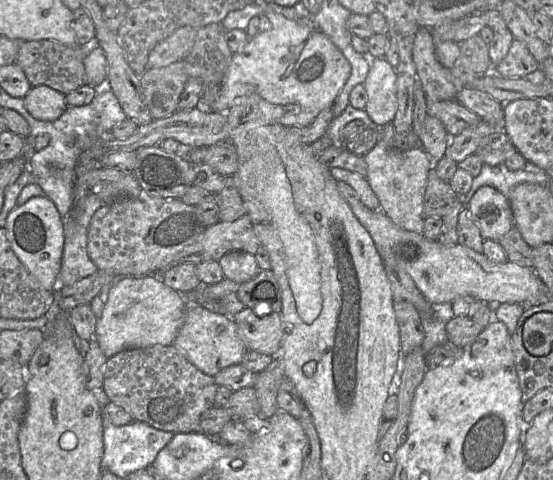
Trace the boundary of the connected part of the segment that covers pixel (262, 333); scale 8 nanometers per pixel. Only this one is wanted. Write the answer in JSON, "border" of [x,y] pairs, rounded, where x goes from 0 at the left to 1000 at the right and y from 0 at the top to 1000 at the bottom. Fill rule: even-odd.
{"border":[[[443,640],[418,663],[448,731],[503,740],[514,698],[506,652],[467,658],[458,644]]]}

